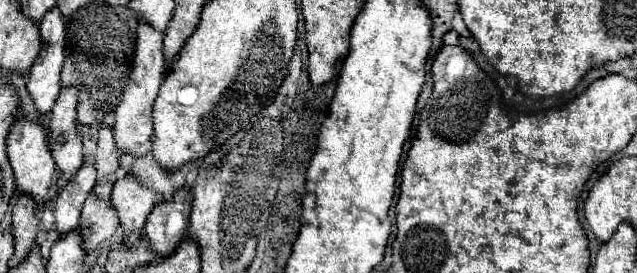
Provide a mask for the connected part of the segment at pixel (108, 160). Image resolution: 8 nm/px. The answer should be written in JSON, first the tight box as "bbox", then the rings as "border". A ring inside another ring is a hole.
{"bbox":[94,127,120,201],"border":[[[110,127],[100,129],[98,133],[98,147],[96,147],[96,185],[94,185],[94,193],[98,199],[102,201],[110,201],[110,191],[112,185],[118,179],[120,173],[120,165],[118,165],[118,151],[114,147],[114,137]]]}

